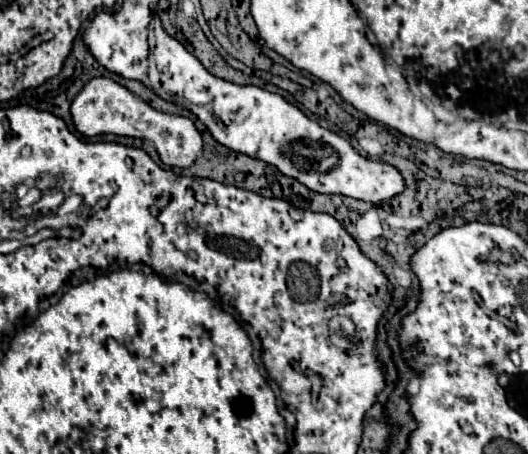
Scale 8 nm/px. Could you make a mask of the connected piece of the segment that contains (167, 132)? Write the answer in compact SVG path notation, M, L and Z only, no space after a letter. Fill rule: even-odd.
M111 78L89 80L73 100L71 114L75 128L83 136L115 134L115 136L133 136L151 140L165 166L179 166L179 168L191 166L201 152L201 134L197 132L195 124L189 118L153 110L149 104L135 98L127 88L119 86Z

